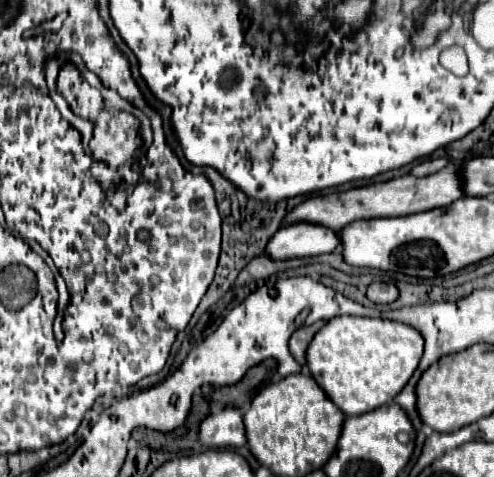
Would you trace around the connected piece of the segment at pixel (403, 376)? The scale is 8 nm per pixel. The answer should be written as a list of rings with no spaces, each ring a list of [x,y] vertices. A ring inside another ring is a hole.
[[[343,315],[327,321],[325,327],[313,337],[307,349],[307,365],[319,387],[327,391],[329,399],[333,399],[333,403],[345,415],[361,415],[395,399],[395,395],[407,385],[413,371],[417,369],[423,357],[423,349],[425,349],[425,341],[419,335],[419,331],[411,325],[399,321],[387,321],[387,319]]]

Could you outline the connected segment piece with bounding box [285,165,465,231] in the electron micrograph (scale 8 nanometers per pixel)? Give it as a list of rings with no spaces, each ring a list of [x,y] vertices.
[[[447,165],[439,173],[429,177],[397,177],[387,183],[373,183],[357,189],[349,189],[343,193],[329,193],[321,197],[311,197],[305,203],[297,205],[287,217],[285,223],[293,223],[293,219],[309,219],[313,223],[325,223],[325,227],[333,227],[333,231],[341,231],[353,221],[359,219],[373,219],[373,217],[401,217],[431,211],[437,207],[449,207],[453,201],[465,197],[461,165]]]

